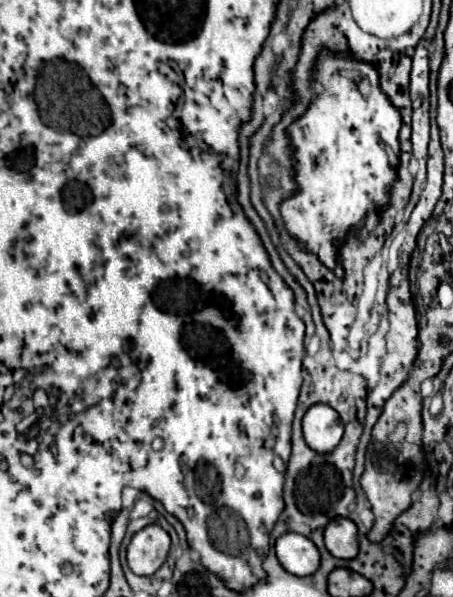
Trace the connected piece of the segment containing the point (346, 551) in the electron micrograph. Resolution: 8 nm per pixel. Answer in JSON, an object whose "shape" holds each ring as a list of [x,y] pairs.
{"shape":[[[334,517],[324,527],[326,549],[340,559],[354,559],[358,555],[358,531],[356,525],[346,517]]]}

